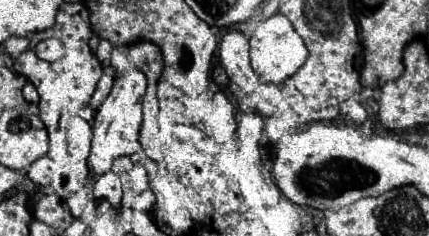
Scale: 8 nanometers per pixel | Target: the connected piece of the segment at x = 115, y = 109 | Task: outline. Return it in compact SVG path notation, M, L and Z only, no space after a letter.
M130 67L126 73L122 73L110 91L110 95L104 99L100 109L94 113L92 121L92 151L88 157L88 169L90 177L96 179L102 173L108 173L114 159L122 155L140 153L138 143L138 131L142 123L142 97L146 91L146 75L138 71L136 67Z

